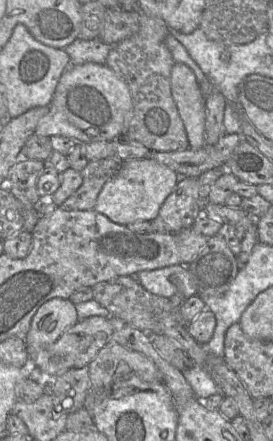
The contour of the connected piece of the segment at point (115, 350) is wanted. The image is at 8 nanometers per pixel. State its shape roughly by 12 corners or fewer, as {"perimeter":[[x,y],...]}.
{"perimeter":[[115,342],[88,364],[91,417],[116,383],[161,381],[150,358]]}

